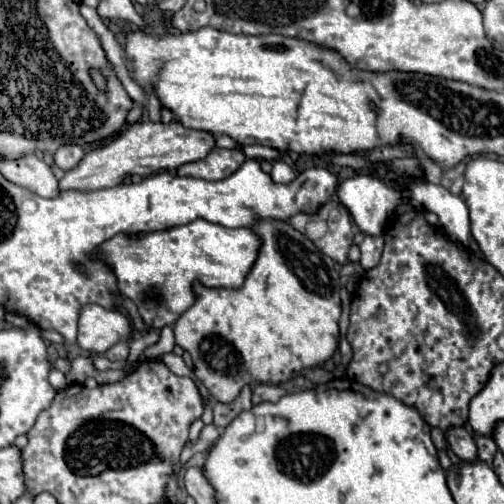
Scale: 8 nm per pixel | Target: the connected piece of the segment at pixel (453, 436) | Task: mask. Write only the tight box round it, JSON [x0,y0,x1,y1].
[445,427,477,463]

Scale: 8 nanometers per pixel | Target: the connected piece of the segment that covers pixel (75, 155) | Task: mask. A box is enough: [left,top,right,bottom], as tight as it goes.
[53,145,85,171]

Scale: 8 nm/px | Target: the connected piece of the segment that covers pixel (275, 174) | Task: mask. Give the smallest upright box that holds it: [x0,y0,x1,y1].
[271,161,295,183]

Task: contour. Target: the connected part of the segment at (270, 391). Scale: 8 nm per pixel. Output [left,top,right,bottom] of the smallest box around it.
[253,383,285,405]

